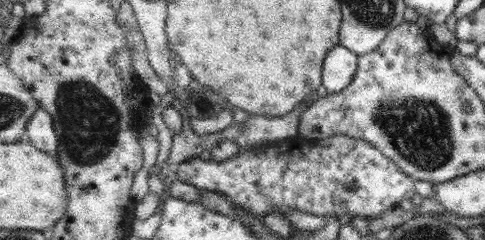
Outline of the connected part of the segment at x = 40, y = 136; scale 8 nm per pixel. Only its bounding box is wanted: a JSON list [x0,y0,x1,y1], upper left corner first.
[26,108,59,157]

